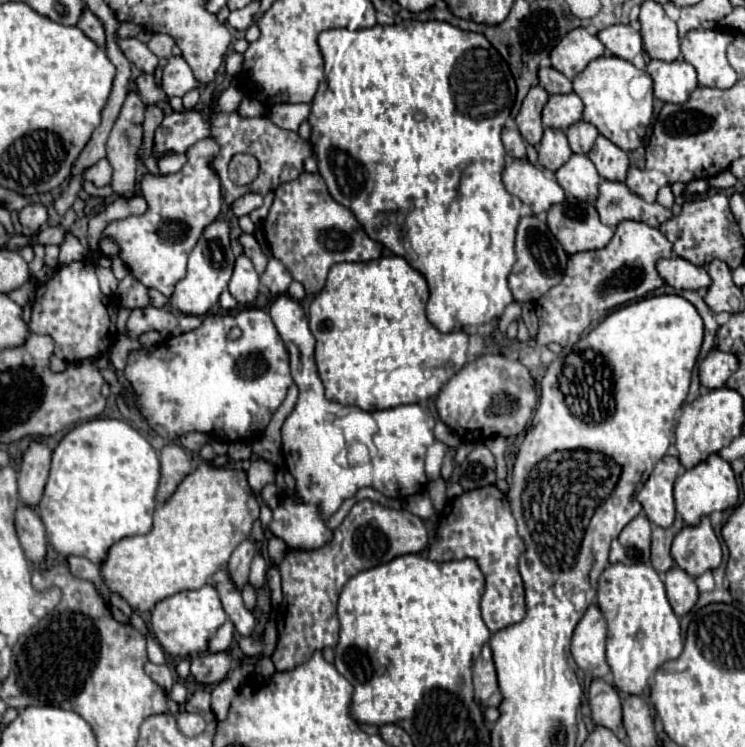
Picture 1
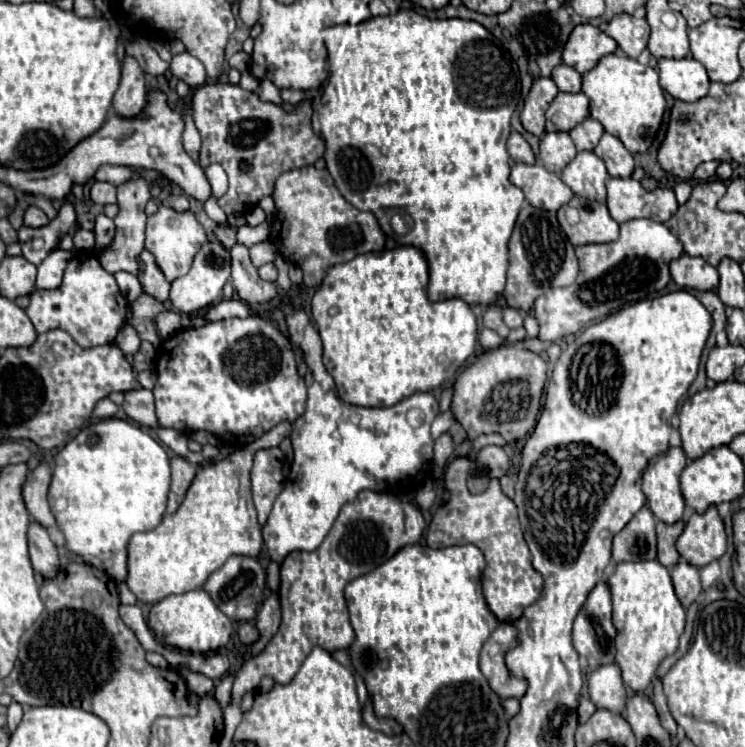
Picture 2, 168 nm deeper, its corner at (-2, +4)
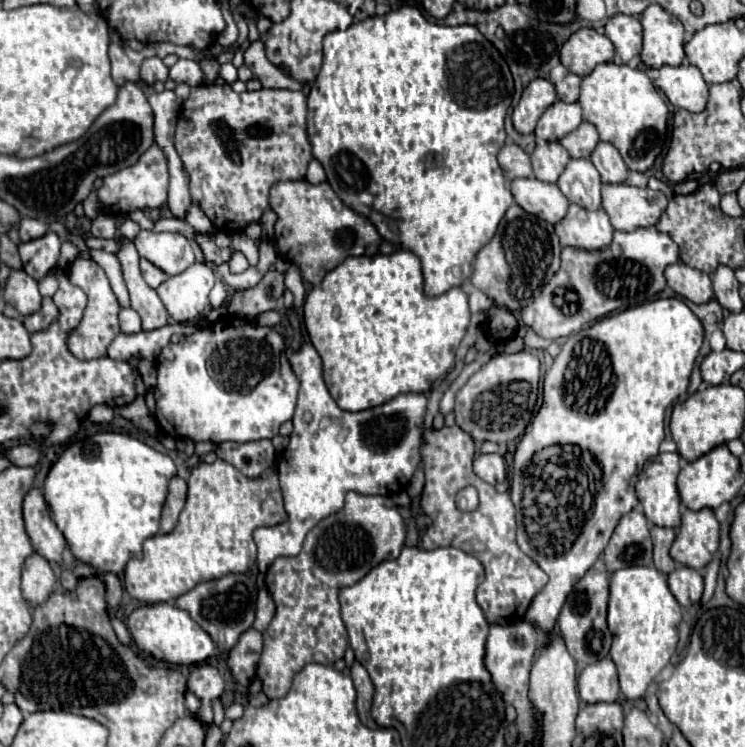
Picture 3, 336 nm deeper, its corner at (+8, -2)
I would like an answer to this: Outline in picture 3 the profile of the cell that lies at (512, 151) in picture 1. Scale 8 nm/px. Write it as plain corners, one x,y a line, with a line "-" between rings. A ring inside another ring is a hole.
506,143
500,153
498,153
498,163
504,171
506,179
516,179
516,177
530,177
532,167
530,167
530,157
514,143

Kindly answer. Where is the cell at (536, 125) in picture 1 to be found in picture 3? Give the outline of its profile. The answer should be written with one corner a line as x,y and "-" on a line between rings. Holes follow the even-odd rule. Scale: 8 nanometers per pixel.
534,79
530,81
530,85
526,85
520,103
514,107
512,113
512,121
514,121
514,129
522,135
534,133
536,121
540,119
540,115
544,113
546,107
550,107
556,101
556,91
554,85
546,79

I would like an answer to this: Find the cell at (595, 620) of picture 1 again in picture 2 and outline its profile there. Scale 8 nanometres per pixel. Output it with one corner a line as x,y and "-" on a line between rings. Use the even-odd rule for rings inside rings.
600,581
588,595
586,603
582,605
582,609
578,611
576,619
574,619
574,631
572,631
572,643
574,649
584,655
590,663
592,669
612,663
616,649
614,649
614,637
616,637
616,629
612,625
612,599
610,599
610,589
606,585
606,581

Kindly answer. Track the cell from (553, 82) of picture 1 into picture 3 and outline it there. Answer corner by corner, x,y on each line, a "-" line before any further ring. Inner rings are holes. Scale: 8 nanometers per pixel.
568,73
560,83
556,83
556,93
558,93
558,99
560,101
566,101
566,103
574,103
580,95
580,77
574,75
574,73

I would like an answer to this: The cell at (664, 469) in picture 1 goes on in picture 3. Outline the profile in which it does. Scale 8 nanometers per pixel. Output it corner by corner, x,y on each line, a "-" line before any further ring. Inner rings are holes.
660,453
638,475
636,495
642,503
646,519
658,527
680,525
680,497
676,491
678,471
680,471
680,455

